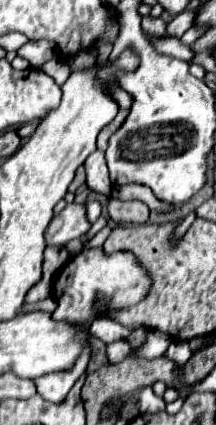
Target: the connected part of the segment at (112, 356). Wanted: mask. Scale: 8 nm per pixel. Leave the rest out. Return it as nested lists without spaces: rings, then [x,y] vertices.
[[[118,340],[118,342],[112,342],[112,344],[106,346],[106,356],[108,356],[110,364],[124,360],[128,356],[128,352],[130,352],[130,346],[128,346],[126,340]]]

